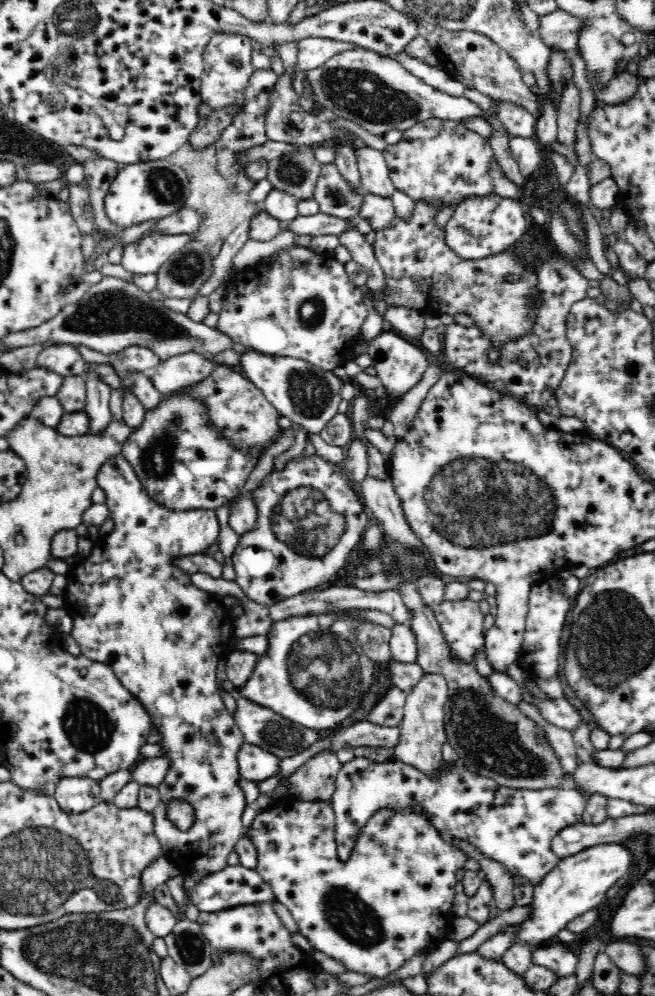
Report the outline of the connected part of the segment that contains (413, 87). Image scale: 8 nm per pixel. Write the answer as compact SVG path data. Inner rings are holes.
M356 47L336 52L323 66L306 71L317 100L335 117L354 120L370 134L383 136L388 130L402 132L429 118L462 122L464 118L482 114L474 102L463 96L451 96L425 84L393 56Z

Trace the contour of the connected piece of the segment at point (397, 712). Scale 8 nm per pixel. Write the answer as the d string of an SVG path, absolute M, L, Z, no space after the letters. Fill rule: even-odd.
M398 687L388 693L372 708L367 720L388 728L399 727L404 714L407 694Z

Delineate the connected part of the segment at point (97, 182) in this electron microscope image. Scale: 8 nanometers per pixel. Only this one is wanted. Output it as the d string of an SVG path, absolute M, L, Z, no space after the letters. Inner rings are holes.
M98 157L83 162L85 180L89 186L89 193L95 218L95 228L109 230L109 232L120 232L120 227L112 223L104 213L104 198L108 192L110 182L117 176L121 164Z

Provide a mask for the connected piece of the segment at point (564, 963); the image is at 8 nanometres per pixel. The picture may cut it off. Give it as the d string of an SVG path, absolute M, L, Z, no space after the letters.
M564 944L553 946L540 946L532 951L532 964L544 966L556 975L556 980L568 978L575 974L578 957L570 949L564 948Z

